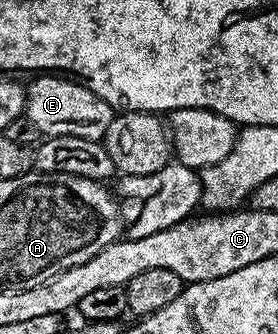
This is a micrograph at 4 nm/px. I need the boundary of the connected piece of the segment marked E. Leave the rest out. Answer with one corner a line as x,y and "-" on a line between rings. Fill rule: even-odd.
38,76
31,82
34,83
26,86
24,116
36,124
39,135
51,138
80,136
84,140
100,140
108,132
108,124
112,124
116,111
87,86
73,82
68,76

